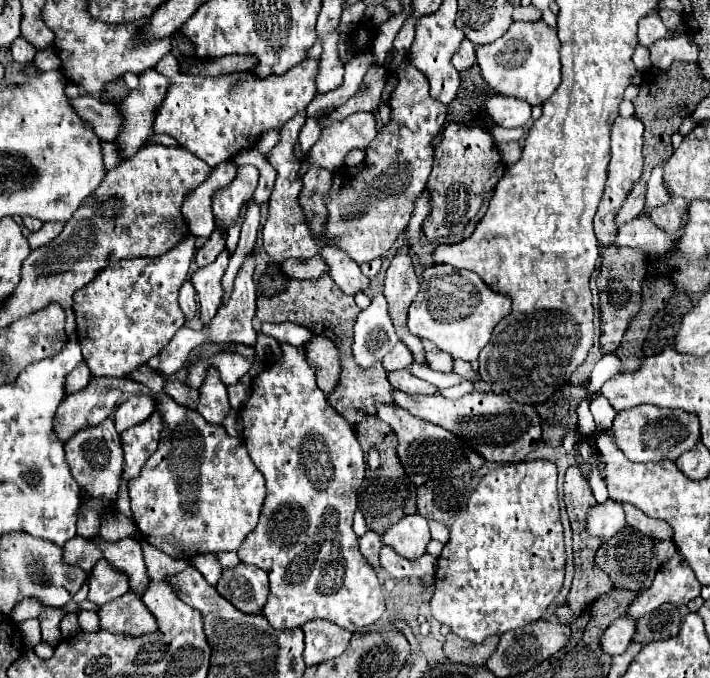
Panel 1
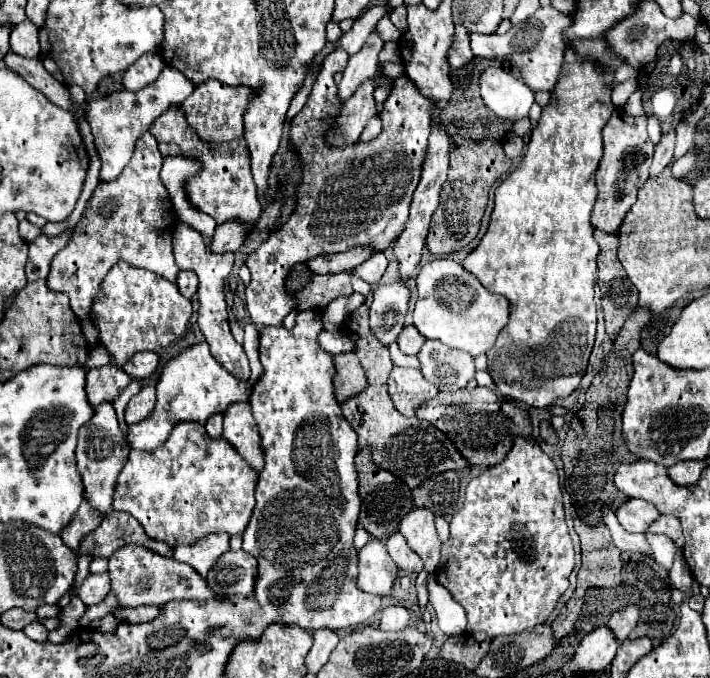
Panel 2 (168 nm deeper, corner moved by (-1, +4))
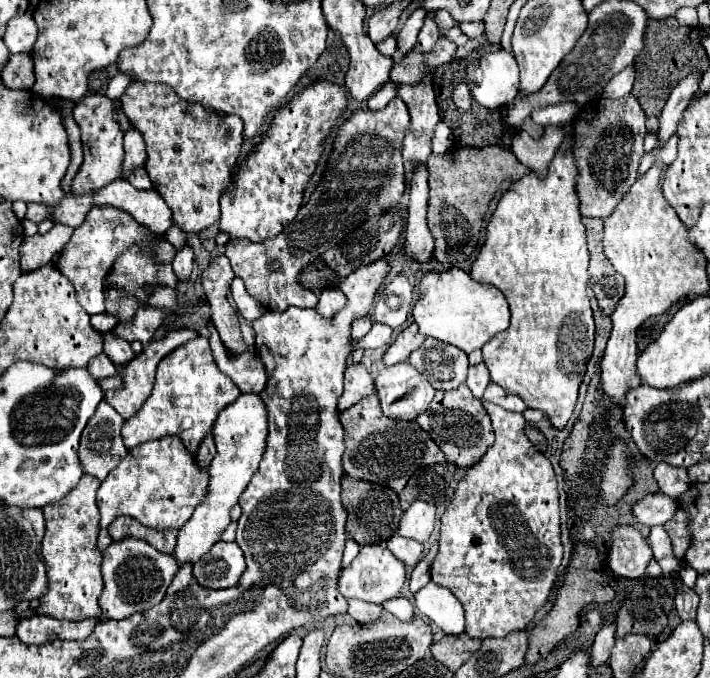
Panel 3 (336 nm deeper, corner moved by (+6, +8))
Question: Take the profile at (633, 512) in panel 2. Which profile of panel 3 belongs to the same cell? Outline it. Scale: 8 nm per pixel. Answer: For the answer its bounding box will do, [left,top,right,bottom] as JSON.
[632,493,678,527]

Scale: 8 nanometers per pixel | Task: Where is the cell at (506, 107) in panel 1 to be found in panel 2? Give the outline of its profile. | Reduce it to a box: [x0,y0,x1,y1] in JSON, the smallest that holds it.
[479,67,533,119]

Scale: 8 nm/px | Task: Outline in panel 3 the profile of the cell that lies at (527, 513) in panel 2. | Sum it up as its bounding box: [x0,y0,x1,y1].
[430,401,562,639]

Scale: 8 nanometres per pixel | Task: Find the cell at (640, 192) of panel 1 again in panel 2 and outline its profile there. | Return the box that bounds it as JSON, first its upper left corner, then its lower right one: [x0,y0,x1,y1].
[651,129,675,177]

